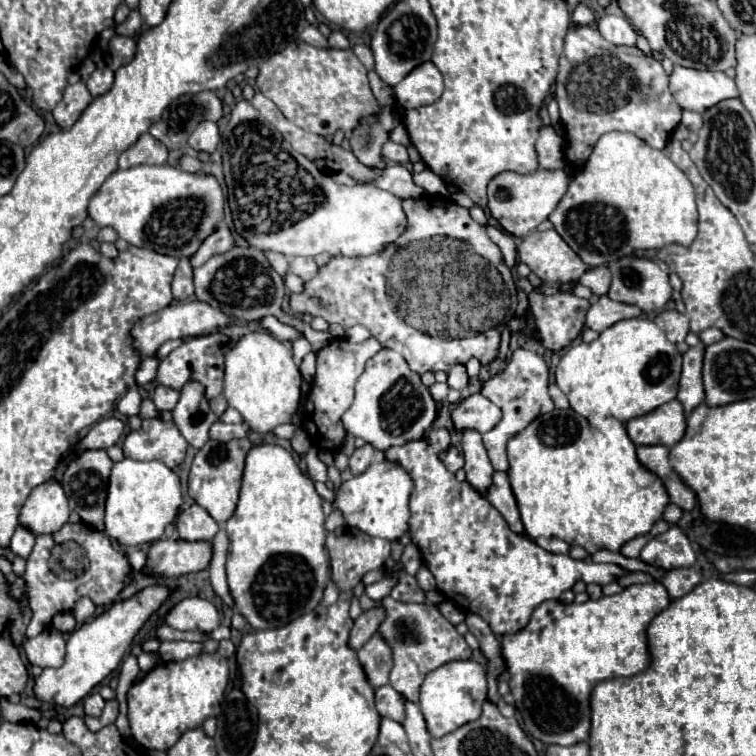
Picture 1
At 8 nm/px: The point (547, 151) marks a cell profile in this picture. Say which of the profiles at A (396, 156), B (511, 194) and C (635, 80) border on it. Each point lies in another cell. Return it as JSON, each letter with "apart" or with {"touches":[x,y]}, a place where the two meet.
{"A":"apart","B":{"touches":[550,170]},"C":{"touches":[564,150]}}

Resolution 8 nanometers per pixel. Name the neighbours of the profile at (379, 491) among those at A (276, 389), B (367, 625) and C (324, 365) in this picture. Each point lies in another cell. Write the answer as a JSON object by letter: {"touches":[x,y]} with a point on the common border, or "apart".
{"A":"apart","B":"apart","C":"apart"}

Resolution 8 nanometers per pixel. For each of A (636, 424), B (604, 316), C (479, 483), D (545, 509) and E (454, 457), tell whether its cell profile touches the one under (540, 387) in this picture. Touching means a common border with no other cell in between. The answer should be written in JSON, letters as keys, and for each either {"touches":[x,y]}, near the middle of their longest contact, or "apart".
{"A":"apart","B":"apart","C":{"touches":[487,454]},"D":{"touches":[519,432]},"E":"apart"}

